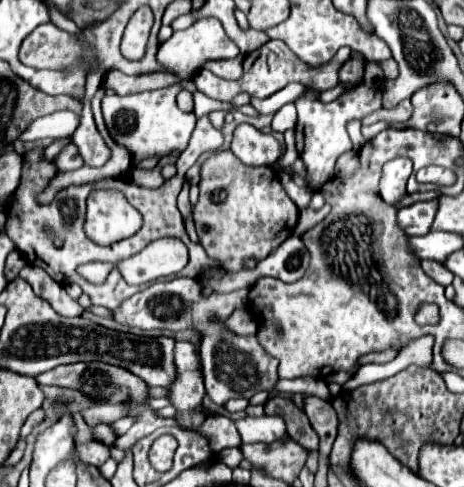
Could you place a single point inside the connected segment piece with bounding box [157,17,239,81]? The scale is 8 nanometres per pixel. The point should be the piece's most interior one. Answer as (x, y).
(186, 52)

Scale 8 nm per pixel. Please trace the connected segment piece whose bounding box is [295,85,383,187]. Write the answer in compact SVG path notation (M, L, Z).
M367 85L347 89L343 95L339 95L331 103L319 101L319 93L321 91L317 91L313 87L305 87L305 95L295 99L295 107L297 107L295 143L297 143L299 157L307 165L311 187L317 187L317 185L329 181L335 175L333 169L335 169L337 157L345 151L352 150L353 144L349 135L347 135L347 129L345 129L347 121L349 119L363 119L365 115L383 107L383 93L379 89L367 87Z

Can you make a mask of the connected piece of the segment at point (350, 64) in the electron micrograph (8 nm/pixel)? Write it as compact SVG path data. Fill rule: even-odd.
M349 59L339 69L339 81L359 81L363 75L363 69L365 65L361 59Z

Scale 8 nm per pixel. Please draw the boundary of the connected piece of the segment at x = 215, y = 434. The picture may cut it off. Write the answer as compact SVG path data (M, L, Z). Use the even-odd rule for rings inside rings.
M227 415L207 417L205 423L199 427L193 427L193 431L199 431L201 435L205 435L209 439L213 453L219 453L227 447L239 447L241 445L241 437L237 435L235 423Z

